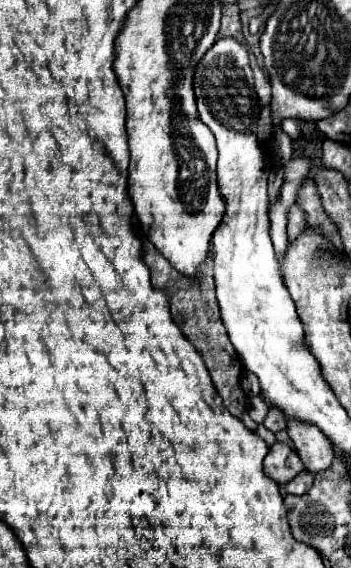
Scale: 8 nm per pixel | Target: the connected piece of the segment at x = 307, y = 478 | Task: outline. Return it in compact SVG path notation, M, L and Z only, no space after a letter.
M304 472L304 474L298 474L292 482L284 484L284 490L286 490L288 494L302 496L302 494L306 494L306 492L310 490L312 482L314 482L314 474L312 474L312 472Z

